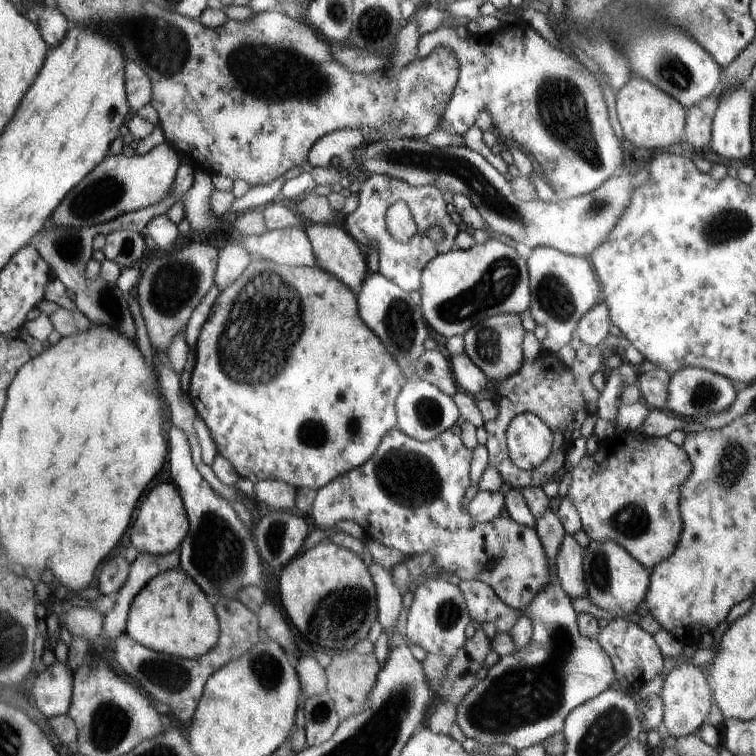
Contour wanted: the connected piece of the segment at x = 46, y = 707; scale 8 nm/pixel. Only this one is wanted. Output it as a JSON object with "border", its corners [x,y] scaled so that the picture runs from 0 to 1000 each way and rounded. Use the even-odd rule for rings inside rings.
{"border":[[[74,874],[48,894],[42,910],[45,933],[61,950],[87,946],[91,940],[97,923],[97,890],[90,878]]]}

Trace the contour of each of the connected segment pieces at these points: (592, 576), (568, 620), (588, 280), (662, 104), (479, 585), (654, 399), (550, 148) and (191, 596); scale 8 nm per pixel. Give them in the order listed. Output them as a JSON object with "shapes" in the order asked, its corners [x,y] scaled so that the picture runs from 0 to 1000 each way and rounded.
{"shapes":[[[[779,713],[778,722],[771,728],[771,737],[772,767],[782,796],[815,817],[825,817],[831,811],[841,810],[844,799],[854,791],[861,755],[810,716],[791,717]]],[[[725,672],[708,690],[708,702],[726,743],[726,759],[730,761],[726,774],[717,779],[698,804],[690,810],[705,828],[702,845],[693,857],[683,857],[677,865],[660,870],[655,880],[647,884],[644,894],[615,918],[604,934],[602,956],[618,978],[628,979],[639,985],[672,985],[680,992],[690,992],[706,984],[714,984],[731,971],[743,970],[749,948],[771,929],[790,922],[804,909],[813,906],[811,878],[803,862],[786,845],[767,839],[763,827],[763,811],[754,798],[755,791],[742,776],[738,761],[734,758],[734,738],[750,705],[738,681]]],[[[710,325],[697,345],[697,358],[700,362],[700,376],[702,380],[701,413],[709,425],[709,429],[717,429],[725,438],[724,446],[716,455],[717,464],[735,470],[738,463],[747,455],[753,455],[763,434],[765,425],[770,417],[784,409],[791,398],[796,398],[795,378],[787,362],[783,348],[776,340],[765,337],[753,337],[730,327]]],[[[836,101],[815,120],[815,153],[828,185],[847,196],[884,196],[906,180],[906,142],[861,108]]],[[[636,767],[611,769],[606,778],[614,787],[618,808],[628,827],[648,823],[657,835],[672,837],[689,815]]],[[[870,485],[857,492],[845,489],[841,509],[847,515],[849,530],[860,541],[878,542],[878,537],[882,537],[882,511],[886,501],[888,497]]],[[[690,29],[690,32],[680,32],[675,34],[669,42],[664,41],[651,41],[644,45],[623,44],[618,50],[608,49],[603,40],[598,36],[578,37],[574,42],[560,45],[556,48],[552,56],[553,69],[552,77],[563,77],[574,66],[581,66],[582,63],[590,63],[601,69],[602,74],[607,82],[607,102],[604,106],[604,112],[599,119],[599,126],[593,134],[593,140],[589,143],[589,149],[583,153],[583,160],[581,161],[581,169],[587,171],[593,177],[597,179],[614,179],[615,175],[628,164],[630,155],[638,146],[643,146],[648,152],[651,159],[651,167],[656,176],[664,177],[667,183],[675,183],[680,190],[685,192],[689,198],[698,201],[700,204],[706,204],[702,209],[705,214],[712,214],[717,220],[720,226],[720,235],[728,246],[733,250],[735,255],[737,265],[753,263],[757,261],[770,259],[778,255],[784,255],[792,246],[796,246],[807,234],[812,234],[823,228],[832,216],[827,202],[823,200],[823,192],[817,187],[815,179],[812,179],[812,172],[807,165],[807,153],[804,152],[804,144],[802,140],[802,131],[796,124],[796,115],[794,115],[792,108],[786,103],[783,97],[766,81],[759,79],[757,74],[751,73],[750,69],[738,65],[730,58],[725,57],[712,41],[702,36],[698,30]]],[[[241,753],[221,754],[189,775],[172,800],[165,837],[210,864],[261,872],[288,852],[292,837],[282,795]]]]}

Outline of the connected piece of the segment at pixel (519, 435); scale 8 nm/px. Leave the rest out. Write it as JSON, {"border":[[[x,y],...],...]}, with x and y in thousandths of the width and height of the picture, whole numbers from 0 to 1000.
{"border":[[[688,546],[672,562],[671,591],[677,611],[690,622],[709,622],[728,603],[731,574],[706,546]]]}

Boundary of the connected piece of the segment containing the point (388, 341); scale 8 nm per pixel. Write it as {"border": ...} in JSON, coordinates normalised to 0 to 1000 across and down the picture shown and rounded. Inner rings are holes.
{"border":[[[488,360],[476,386],[471,390],[474,418],[479,426],[501,447],[513,468],[532,488],[548,484],[557,468],[561,468],[561,452],[569,446],[566,429],[557,414],[557,403],[550,402],[542,388],[505,365],[501,360]]]}

